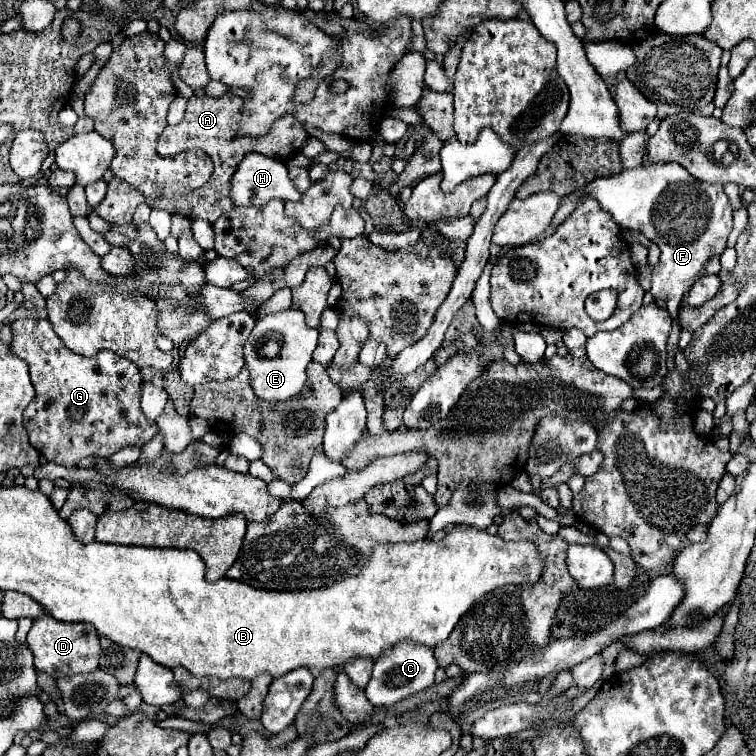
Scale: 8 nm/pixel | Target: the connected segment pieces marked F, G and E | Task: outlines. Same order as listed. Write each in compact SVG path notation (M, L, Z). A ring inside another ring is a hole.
M651 163L651 165L643 165L639 169L621 171L621 173L611 175L611 177L597 177L585 185L585 193L595 197L599 201L601 209L607 211L621 227L641 231L647 235L647 239L651 239L659 245L661 259L653 267L651 293L655 299L665 299L667 311L671 313L671 317L673 315L677 317L683 295L697 281L695 277L701 275L705 263L713 255L723 253L727 237L731 233L733 209L731 209L731 203L723 191L723 185L711 185L705 181L697 181L679 163Z
M17 319L11 323L11 331L11 351L23 361L27 361L31 383L35 388L35 397L23 413L25 429L29 433L31 445L35 445L35 449L39 449L39 453L47 461L61 463L65 467L75 467L77 461L87 455L111 457L123 447L141 447L153 439L157 427L141 411L143 381L135 363L113 351L99 351L95 357L77 355L61 343L47 319Z
M287 309L259 319L245 345L245 361L251 369L251 385L255 389L255 395L265 401L287 401L297 395L305 385L305 367L311 361L311 353L317 347L317 339L319 331L307 327L305 315L299 309ZM273 333L281 335L281 351L275 357L267 359L261 355L261 347L269 337L273 337Z

